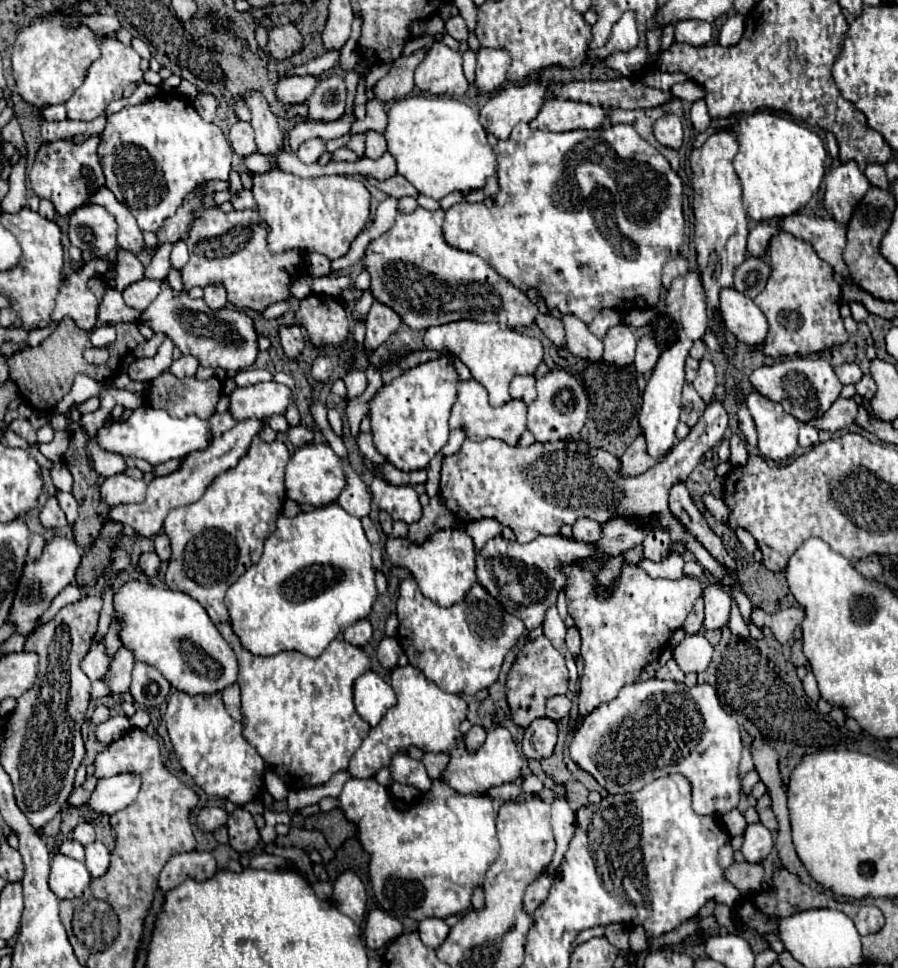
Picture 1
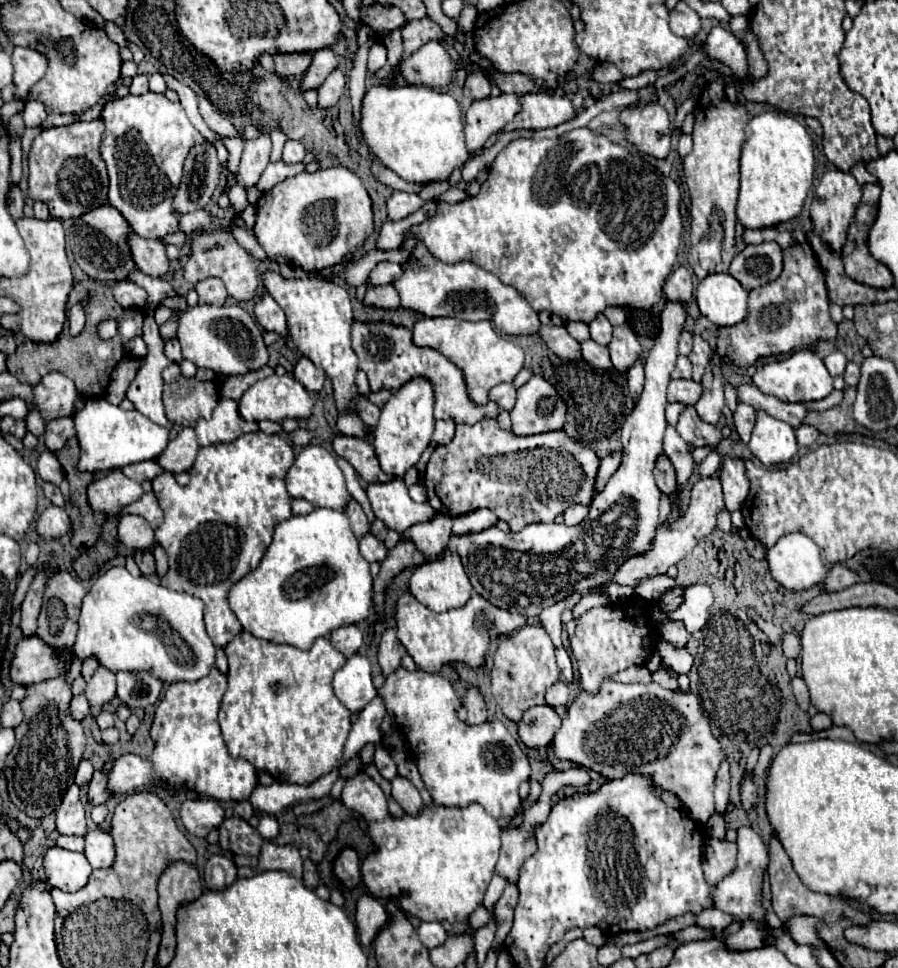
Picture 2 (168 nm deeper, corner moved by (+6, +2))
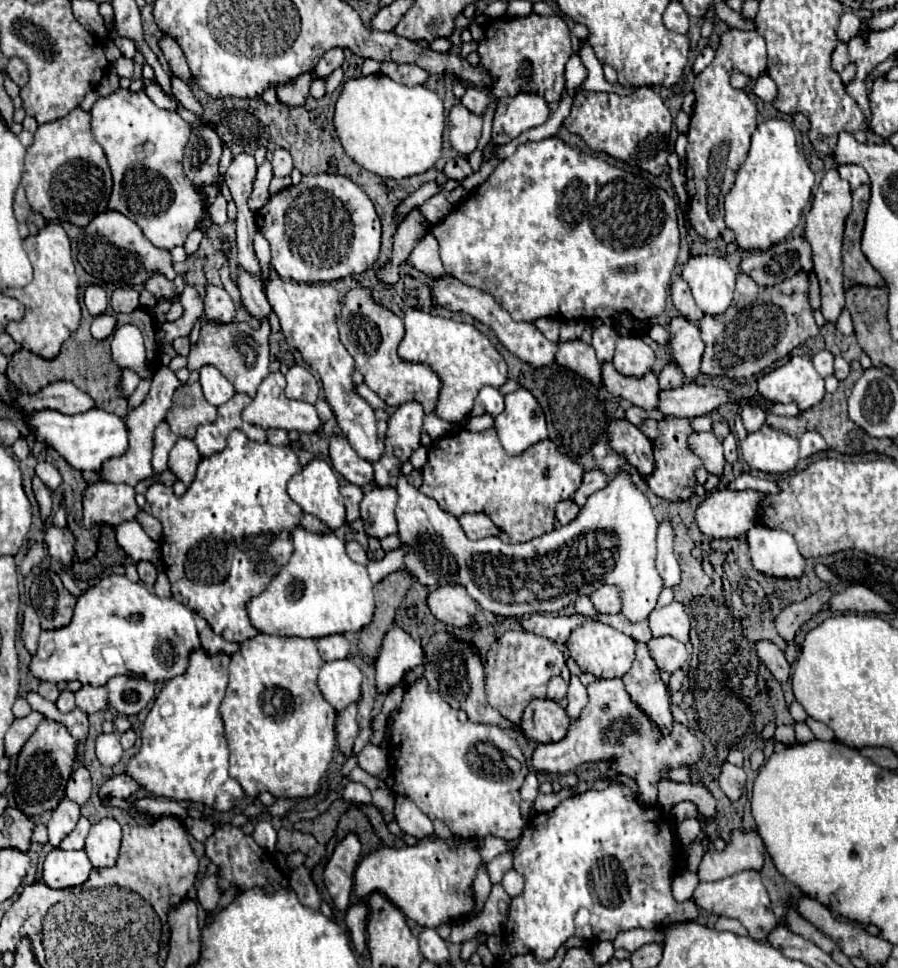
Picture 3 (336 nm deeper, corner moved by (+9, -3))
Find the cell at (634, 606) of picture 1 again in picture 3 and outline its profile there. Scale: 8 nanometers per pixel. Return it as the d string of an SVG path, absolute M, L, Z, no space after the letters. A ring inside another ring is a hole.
M601 622L581 624L577 630L573 630L567 648L571 652L571 658L575 658L577 664L581 666L581 670L597 678L621 678L631 668L633 658L635 658L633 638Z

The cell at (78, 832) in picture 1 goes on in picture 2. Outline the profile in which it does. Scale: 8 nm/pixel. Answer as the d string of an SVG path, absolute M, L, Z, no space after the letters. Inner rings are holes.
M72 785L62 799L62 805L56 811L56 829L64 835L86 835L88 827L82 803L78 801L78 785Z

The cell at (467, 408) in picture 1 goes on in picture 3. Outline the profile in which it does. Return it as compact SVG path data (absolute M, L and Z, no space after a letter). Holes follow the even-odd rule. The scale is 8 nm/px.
M353 288L343 296L341 312L337 314L337 328L343 346L355 360L355 368L365 376L365 384L375 394L379 394L391 406L401 406L409 400L417 400L425 412L435 410L439 376L425 364L405 362L397 356L403 320L381 302L377 302L369 288Z

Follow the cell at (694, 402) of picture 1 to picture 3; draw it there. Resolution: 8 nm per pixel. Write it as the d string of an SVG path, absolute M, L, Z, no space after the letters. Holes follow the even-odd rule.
M697 432L689 438L689 448L703 460L707 472L721 476L725 468L723 446L711 432Z

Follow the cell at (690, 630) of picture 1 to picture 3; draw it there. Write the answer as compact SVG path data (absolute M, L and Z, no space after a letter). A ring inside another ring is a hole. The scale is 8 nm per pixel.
M671 636L651 638L647 642L647 646L649 646L653 660L657 662L657 668L661 672L669 672L669 674L683 668L683 664L687 662L687 656L689 656L685 644L681 644L679 640L671 638Z

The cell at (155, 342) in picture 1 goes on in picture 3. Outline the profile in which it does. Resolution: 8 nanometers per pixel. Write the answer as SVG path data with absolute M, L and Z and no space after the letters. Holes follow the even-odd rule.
M107 210L89 222L89 226L83 230L79 238L77 258L85 272L89 272L91 276L105 284L141 288L153 272L161 272L169 280L175 278L171 252L149 244L149 240L145 240L145 236L141 234L141 228L133 224L133 220L113 210Z

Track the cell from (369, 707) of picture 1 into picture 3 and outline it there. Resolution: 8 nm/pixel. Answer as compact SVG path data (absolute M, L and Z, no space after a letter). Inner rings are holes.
M349 658L325 662L319 672L317 686L335 710L343 710L361 696L361 672Z

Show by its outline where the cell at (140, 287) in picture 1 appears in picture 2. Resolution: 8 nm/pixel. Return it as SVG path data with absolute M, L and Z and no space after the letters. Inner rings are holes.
M124 279L114 285L114 299L124 309L144 309L148 293L140 285Z

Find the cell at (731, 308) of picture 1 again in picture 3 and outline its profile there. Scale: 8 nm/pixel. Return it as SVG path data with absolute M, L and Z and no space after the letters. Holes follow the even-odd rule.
M691 256L683 264L681 278L689 284L697 306L705 314L721 314L733 302L735 272L723 256Z

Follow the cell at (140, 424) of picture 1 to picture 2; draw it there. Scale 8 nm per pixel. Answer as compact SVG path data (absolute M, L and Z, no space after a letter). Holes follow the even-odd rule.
M92 397L86 401L84 409L74 415L76 437L80 441L80 471L110 471L120 469L130 463L158 459L164 447L170 443L170 431L158 423L152 423L140 411L124 411L104 397Z

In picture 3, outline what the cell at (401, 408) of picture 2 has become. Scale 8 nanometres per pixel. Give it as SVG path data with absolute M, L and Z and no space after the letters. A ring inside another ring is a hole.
M405 402L389 418L389 432L385 438L385 454L375 468L375 484L379 488L395 488L397 474L405 460L421 446L421 424L423 424L423 406L419 402Z

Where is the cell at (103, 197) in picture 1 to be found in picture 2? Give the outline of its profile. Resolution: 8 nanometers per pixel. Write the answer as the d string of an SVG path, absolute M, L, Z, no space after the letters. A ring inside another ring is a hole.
M128 235L128 247L132 251L132 259L140 271L152 277L162 277L168 271L166 249L160 241L140 239L140 235Z

